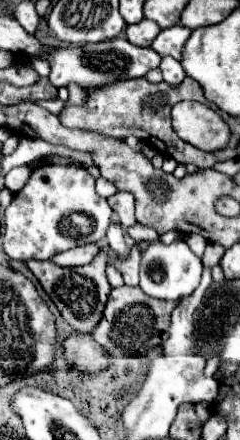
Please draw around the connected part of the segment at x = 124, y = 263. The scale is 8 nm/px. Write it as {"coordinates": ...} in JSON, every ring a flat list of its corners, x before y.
{"coordinates":[[135,245,131,247,131,253,127,259,119,259,115,255,111,256,108,263,115,265,115,269,119,269,125,285,137,285,139,281,139,263,141,263,141,249]]}

